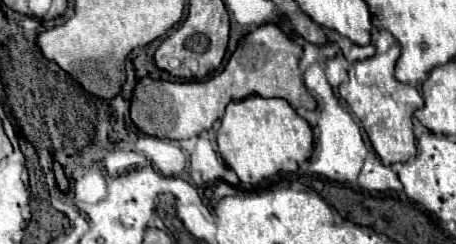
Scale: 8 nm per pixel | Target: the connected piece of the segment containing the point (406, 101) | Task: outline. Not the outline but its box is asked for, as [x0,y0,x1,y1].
[339,43,423,165]

